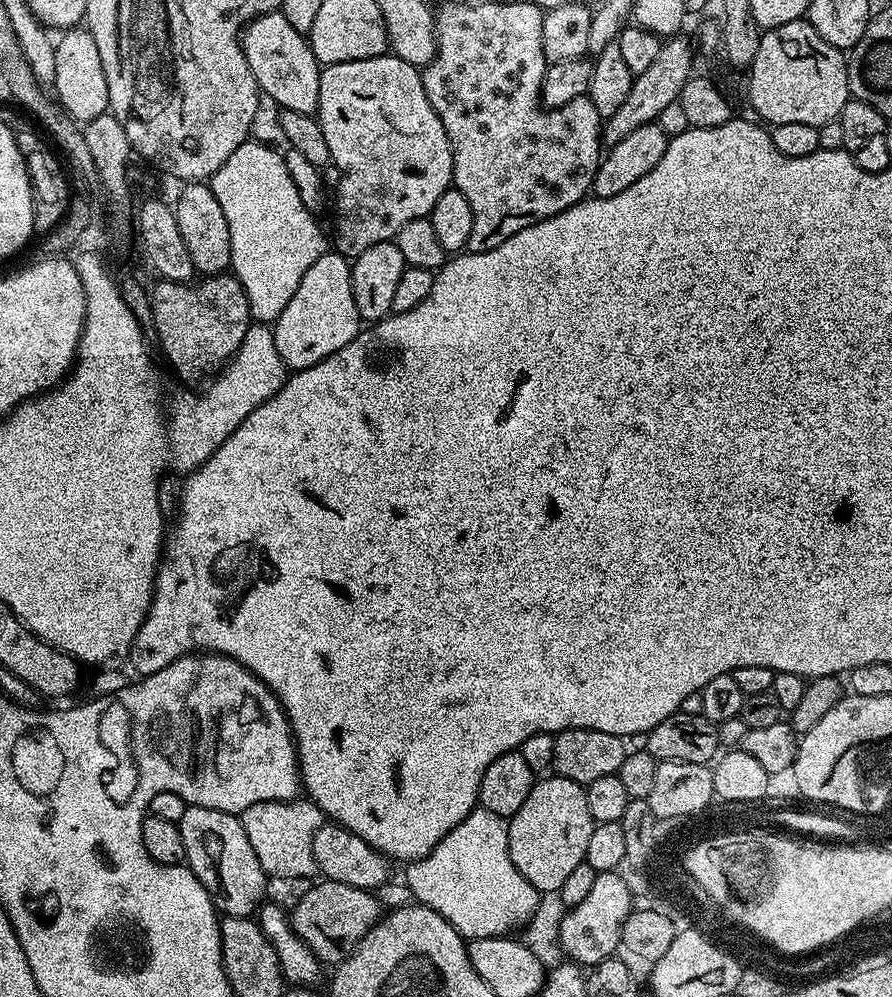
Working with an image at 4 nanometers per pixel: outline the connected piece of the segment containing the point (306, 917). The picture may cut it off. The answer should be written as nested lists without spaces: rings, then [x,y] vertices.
[[[321,879],[308,888],[300,901],[290,908],[292,928],[298,938],[310,948],[321,965],[339,966],[360,943],[369,930],[382,918],[380,904],[366,888],[346,886],[346,882]]]

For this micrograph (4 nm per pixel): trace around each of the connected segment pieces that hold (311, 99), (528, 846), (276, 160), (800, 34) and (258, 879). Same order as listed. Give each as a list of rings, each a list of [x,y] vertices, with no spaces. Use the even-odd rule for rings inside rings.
[[[267,12],[245,24],[242,43],[246,62],[250,62],[256,84],[267,99],[269,96],[283,110],[294,110],[307,116],[319,109],[322,65],[314,58],[305,33],[294,30],[294,26],[286,22],[283,12]]]
[[[555,774],[545,775],[533,783],[530,794],[526,794],[526,802],[518,806],[518,810],[508,820],[508,845],[510,846],[510,858],[514,866],[534,886],[541,894],[559,893],[562,882],[566,882],[566,877],[584,863],[586,845],[590,843],[590,834],[594,827],[594,821],[590,814],[590,806],[586,806],[586,794],[584,788],[575,784],[570,778]]]
[[[255,139],[244,141],[226,162],[210,178],[210,187],[214,198],[218,198],[218,206],[222,206],[222,214],[226,214],[226,226],[230,226],[230,265],[231,275],[242,286],[248,299],[248,315],[253,321],[271,325],[286,308],[286,302],[298,290],[298,282],[302,282],[302,274],[318,262],[330,244],[324,241],[324,232],[318,221],[312,217],[310,209],[304,205],[300,197],[300,188],[294,177],[288,173],[288,164],[272,148],[264,144],[255,144]]]
[[[804,18],[786,22],[777,28],[769,28],[761,35],[758,54],[754,54],[754,62],[747,76],[748,100],[752,103],[753,110],[761,116],[759,119],[768,120],[764,122],[769,125],[782,122],[810,122],[819,126],[837,119],[842,106],[850,99],[845,53],[830,46],[830,42],[818,38],[818,30],[814,30],[814,26],[810,26]]]
[[[190,804],[185,807],[180,820],[179,834],[182,836],[185,863],[210,893],[212,901],[224,916],[251,917],[265,899],[268,877],[262,870],[258,856],[251,849],[250,840],[242,829],[239,817],[228,810],[208,804]]]

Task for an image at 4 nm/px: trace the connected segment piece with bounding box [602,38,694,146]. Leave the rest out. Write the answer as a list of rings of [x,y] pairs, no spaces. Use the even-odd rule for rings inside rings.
[[[665,39],[654,58],[654,63],[647,70],[635,73],[630,86],[630,95],[623,100],[622,106],[615,114],[610,114],[603,121],[602,140],[605,145],[611,146],[622,142],[622,138],[626,138],[626,134],[630,134],[631,131],[638,130],[638,126],[657,123],[662,110],[679,101],[682,86],[686,86],[686,82],[694,75],[692,48],[686,41],[680,39]]]

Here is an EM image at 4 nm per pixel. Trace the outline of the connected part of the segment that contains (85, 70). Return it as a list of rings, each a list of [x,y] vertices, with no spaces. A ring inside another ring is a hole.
[[[84,26],[67,29],[61,36],[64,37],[55,41],[55,73],[51,84],[56,90],[55,99],[59,107],[77,122],[87,122],[105,115],[109,111],[106,74],[102,70],[102,58],[94,38]]]

